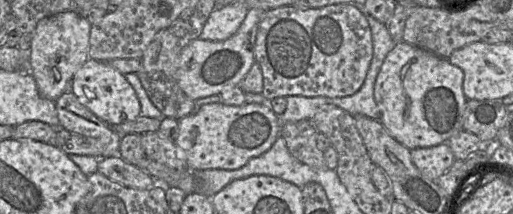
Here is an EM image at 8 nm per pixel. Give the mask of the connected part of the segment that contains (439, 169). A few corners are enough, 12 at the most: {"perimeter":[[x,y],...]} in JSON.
{"perimeter":[[447,143],[412,149],[417,169],[432,180],[456,160]]}

